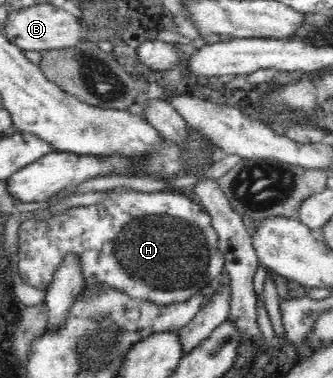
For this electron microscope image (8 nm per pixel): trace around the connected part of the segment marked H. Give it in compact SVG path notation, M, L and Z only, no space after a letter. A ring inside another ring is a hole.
M130 189L108 191L104 202L89 206L72 207L56 213L50 219L24 221L20 227L18 273L28 285L46 290L66 254L80 256L84 288L98 284L110 286L137 300L150 300L159 306L189 300L206 286L216 282L225 269L225 259L219 248L219 235L211 215L199 200L190 194L140 193Z

